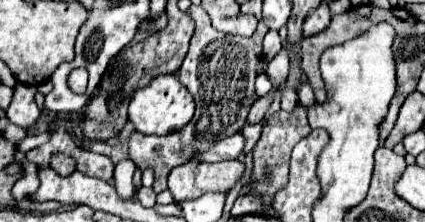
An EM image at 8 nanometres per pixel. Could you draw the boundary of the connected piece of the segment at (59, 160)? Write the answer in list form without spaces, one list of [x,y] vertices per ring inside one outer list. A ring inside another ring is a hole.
[[[55,154],[51,158],[51,168],[57,170],[61,176],[67,176],[67,174],[71,174],[75,170],[75,162],[73,162],[73,158],[69,158],[65,154]]]

